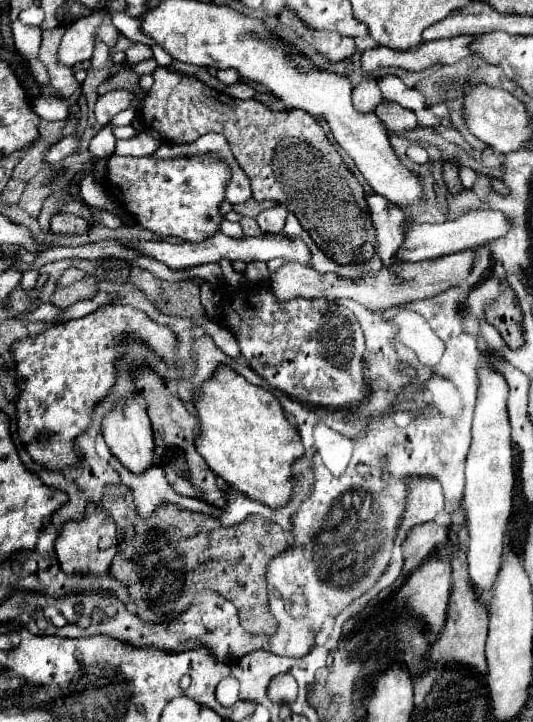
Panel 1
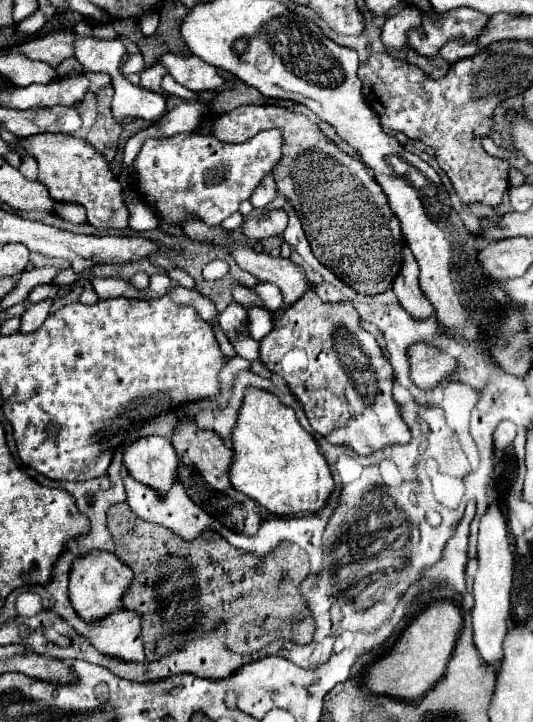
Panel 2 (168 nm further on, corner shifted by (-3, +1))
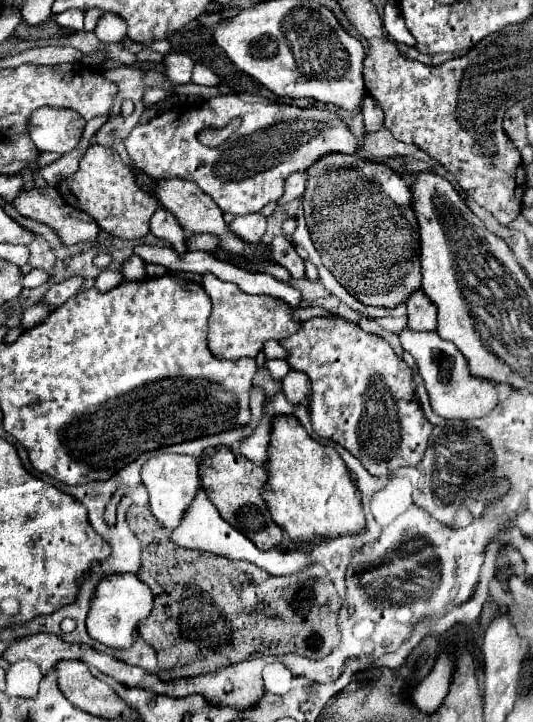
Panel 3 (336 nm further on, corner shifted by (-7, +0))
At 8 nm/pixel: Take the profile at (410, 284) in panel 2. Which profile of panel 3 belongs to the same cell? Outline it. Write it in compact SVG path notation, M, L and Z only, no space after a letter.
M415 291L407 301L407 317L411 331L435 331L437 311L435 305L427 301L423 291Z

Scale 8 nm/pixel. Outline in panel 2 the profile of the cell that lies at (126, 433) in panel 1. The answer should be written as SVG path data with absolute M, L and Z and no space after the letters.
M143 436L123 446L123 464L129 474L165 494L177 478L177 454L163 436Z

